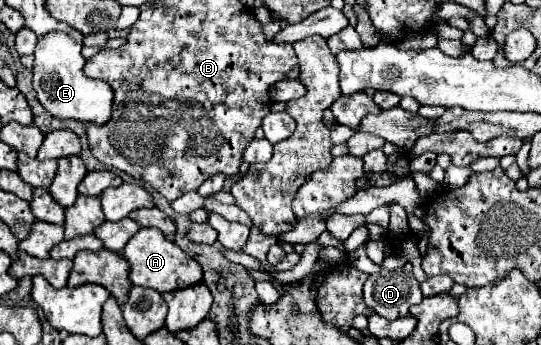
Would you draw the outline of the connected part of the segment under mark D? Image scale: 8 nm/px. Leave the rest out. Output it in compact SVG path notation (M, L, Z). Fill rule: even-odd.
M403 268L381 270L367 278L363 286L365 304L387 320L397 320L409 314L409 306L423 300L419 282Z

